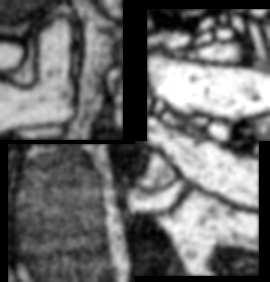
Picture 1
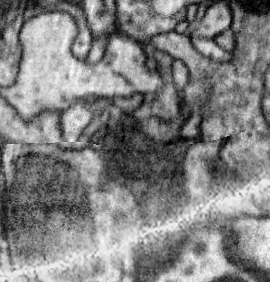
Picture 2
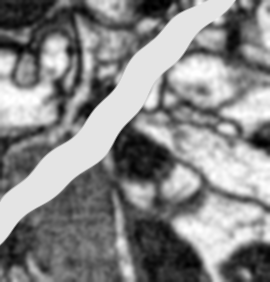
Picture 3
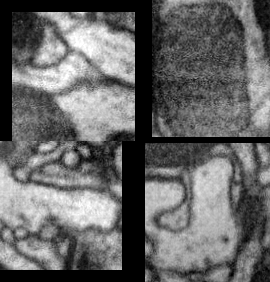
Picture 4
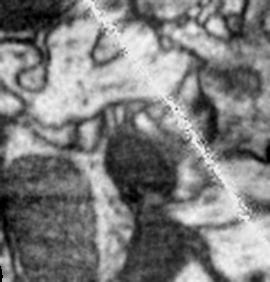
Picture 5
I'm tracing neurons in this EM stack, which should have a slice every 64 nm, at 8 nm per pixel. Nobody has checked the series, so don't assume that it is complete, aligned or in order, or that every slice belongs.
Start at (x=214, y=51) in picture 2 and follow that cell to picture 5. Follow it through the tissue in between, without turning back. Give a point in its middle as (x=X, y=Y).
(x=217, y=26)

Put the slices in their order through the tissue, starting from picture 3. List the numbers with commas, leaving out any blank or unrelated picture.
3, 1, 4, 5, 2

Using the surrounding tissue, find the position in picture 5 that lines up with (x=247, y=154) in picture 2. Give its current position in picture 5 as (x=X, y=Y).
(x=241, y=147)

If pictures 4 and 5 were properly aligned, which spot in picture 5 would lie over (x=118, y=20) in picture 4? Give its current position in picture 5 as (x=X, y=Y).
(x=243, y=144)

